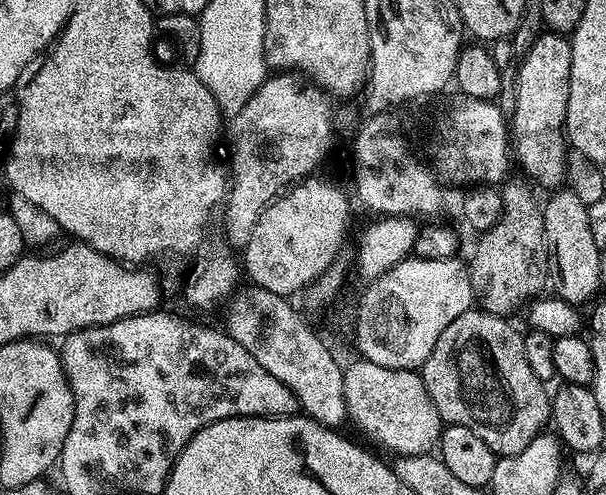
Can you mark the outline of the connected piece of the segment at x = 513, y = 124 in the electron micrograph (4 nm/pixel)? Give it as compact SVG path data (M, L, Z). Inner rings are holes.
M544 32L535 39L527 53L522 55L518 67L517 104L515 113L509 118L514 161L532 178L530 181L536 187L562 187L567 176L569 149L565 127L569 108L571 43L562 34Z

